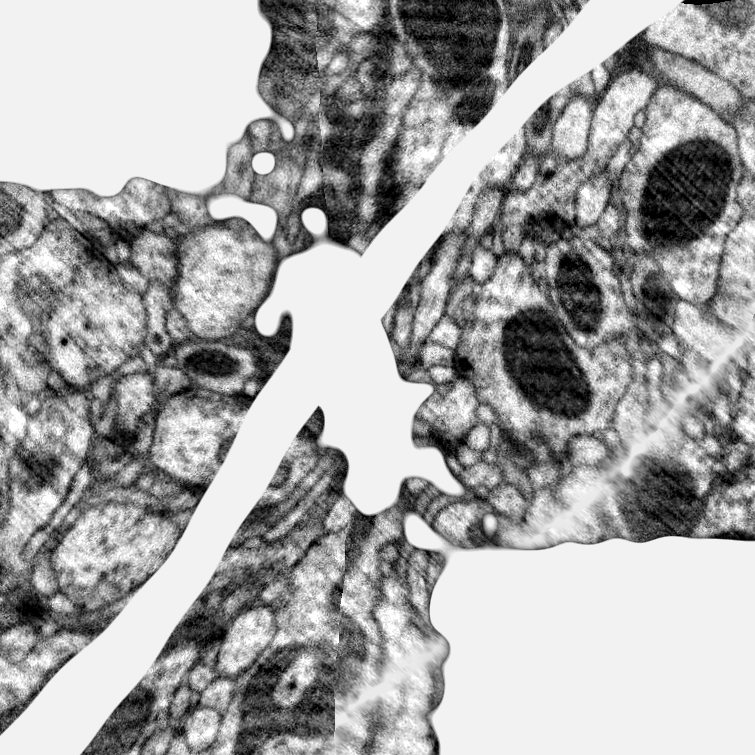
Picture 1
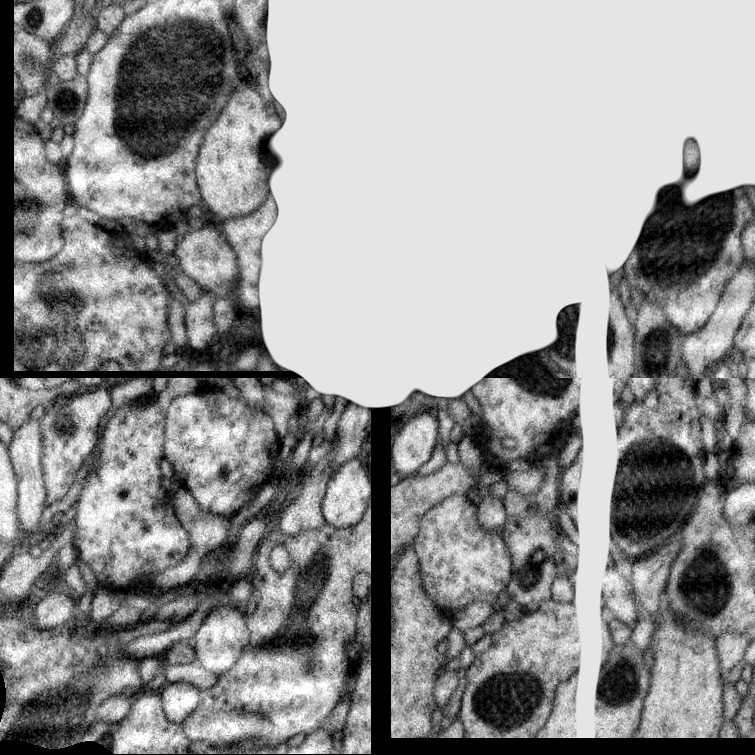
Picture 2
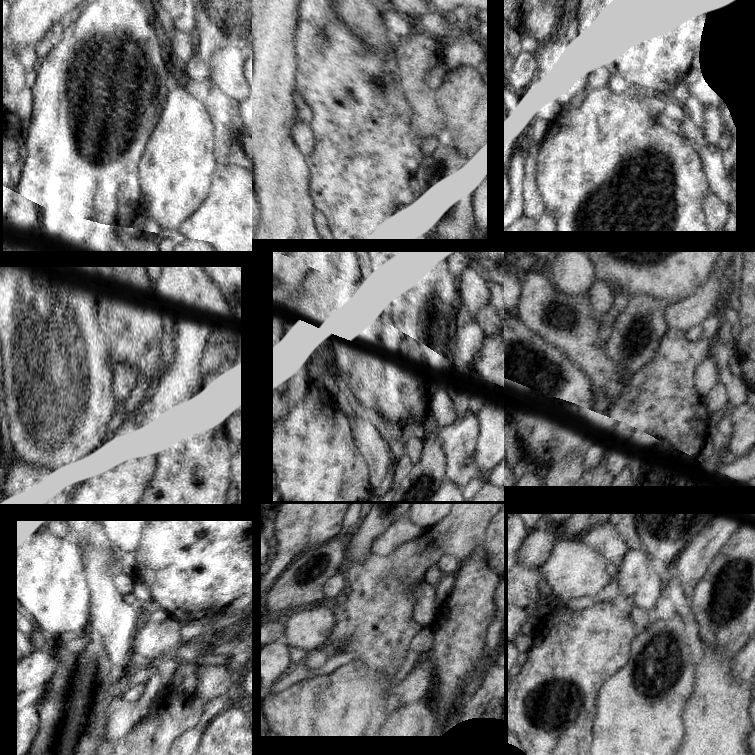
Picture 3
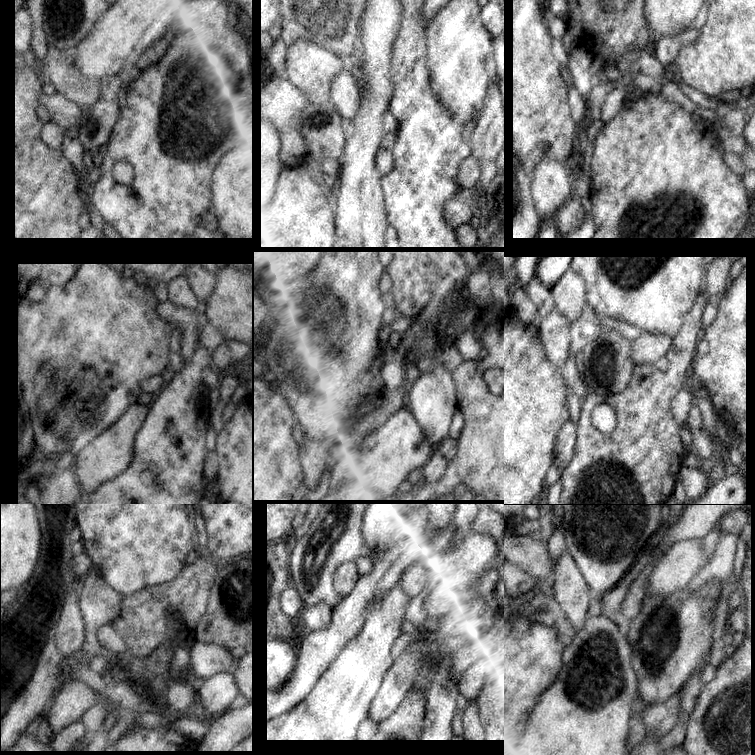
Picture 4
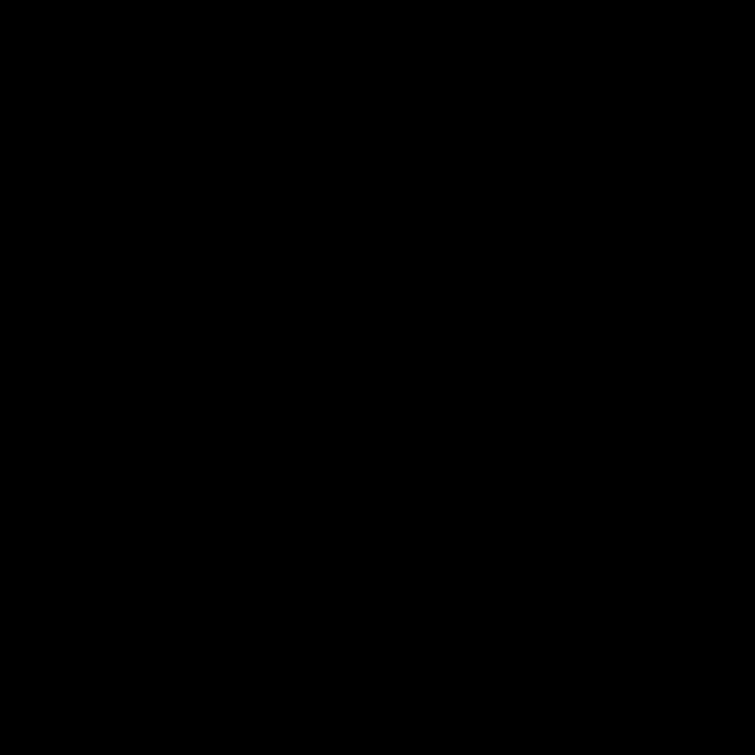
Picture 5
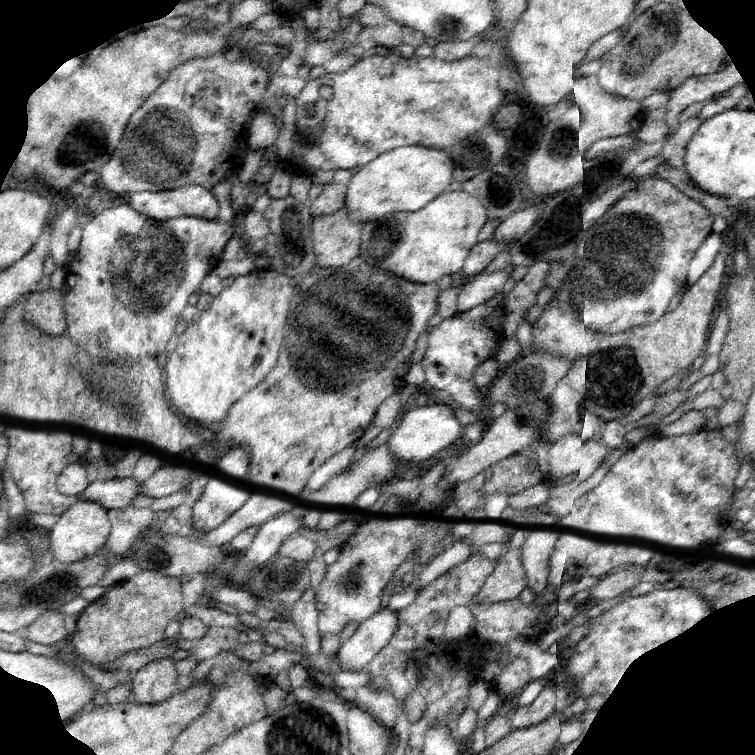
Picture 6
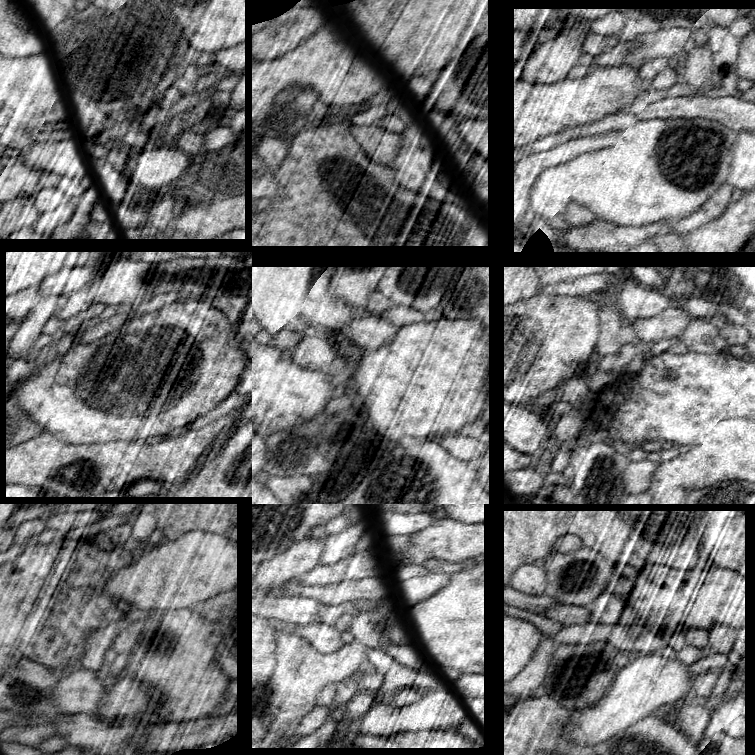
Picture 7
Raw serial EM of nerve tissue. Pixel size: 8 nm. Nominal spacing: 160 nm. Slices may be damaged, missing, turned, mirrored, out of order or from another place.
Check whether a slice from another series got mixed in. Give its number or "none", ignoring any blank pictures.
none

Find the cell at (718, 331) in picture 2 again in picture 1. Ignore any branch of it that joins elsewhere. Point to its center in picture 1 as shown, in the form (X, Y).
(745, 261)

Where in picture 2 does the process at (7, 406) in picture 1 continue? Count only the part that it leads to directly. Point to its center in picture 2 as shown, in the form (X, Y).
(26, 451)

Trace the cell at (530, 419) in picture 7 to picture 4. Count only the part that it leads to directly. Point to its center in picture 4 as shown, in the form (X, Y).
(114, 452)

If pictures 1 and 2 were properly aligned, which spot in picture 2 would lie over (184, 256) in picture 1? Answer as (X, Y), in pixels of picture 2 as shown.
(225, 234)

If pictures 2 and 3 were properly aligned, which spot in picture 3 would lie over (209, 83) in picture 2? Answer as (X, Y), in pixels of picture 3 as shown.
(142, 76)

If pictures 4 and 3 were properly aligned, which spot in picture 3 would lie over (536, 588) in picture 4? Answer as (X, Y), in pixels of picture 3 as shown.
(599, 577)

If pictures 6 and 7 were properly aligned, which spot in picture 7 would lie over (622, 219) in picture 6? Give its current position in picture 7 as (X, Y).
(172, 334)

